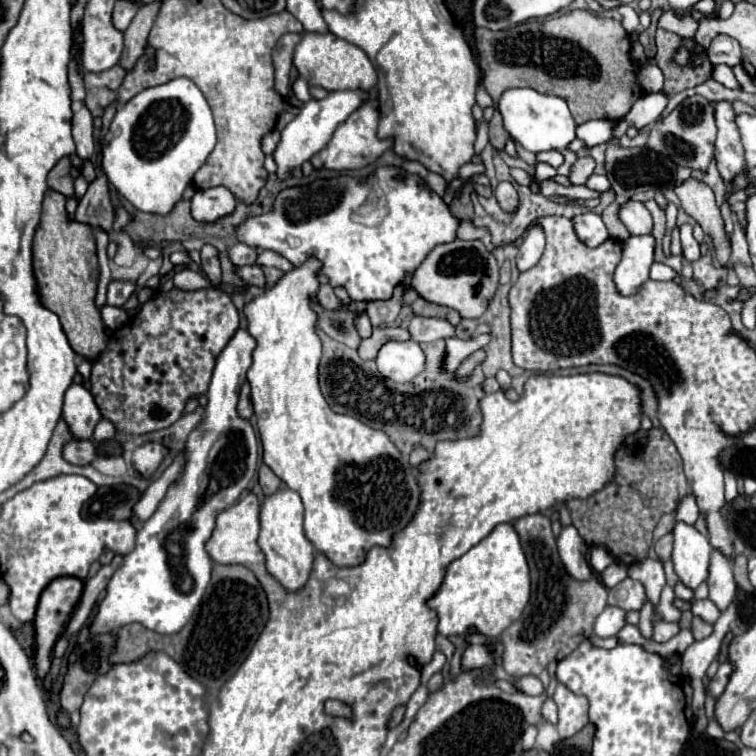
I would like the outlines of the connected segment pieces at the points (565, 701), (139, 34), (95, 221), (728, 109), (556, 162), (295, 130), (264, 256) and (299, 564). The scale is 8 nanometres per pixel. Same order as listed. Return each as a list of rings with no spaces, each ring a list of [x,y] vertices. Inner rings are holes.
[[[557,683],[553,699],[559,707],[559,735],[561,739],[569,739],[579,733],[589,723],[589,701],[583,695],[571,693],[563,683]]]
[[[159,1],[149,3],[149,5],[143,5],[137,11],[135,19],[131,21],[129,29],[123,33],[125,49],[123,49],[123,55],[121,55],[119,65],[125,71],[131,71],[135,67],[135,63],[139,61],[139,57],[143,55],[143,49],[147,45],[147,37],[149,37],[149,31],[153,27],[153,21],[155,21],[155,17],[159,13],[159,7],[161,7]]]
[[[101,153],[95,157],[97,177],[89,183],[85,195],[79,199],[75,219],[81,223],[89,223],[91,227],[103,227],[105,231],[113,233],[113,205],[109,201],[107,177],[101,169]]]
[[[727,101],[717,103],[715,121],[717,121],[717,141],[715,141],[717,169],[725,181],[733,181],[733,177],[745,167],[743,145],[739,141],[739,129],[735,125],[733,105]]]
[[[545,151],[545,153],[537,153],[537,161],[559,167],[563,163],[563,155],[559,151]]]
[[[355,89],[355,91],[333,91],[329,93],[329,97],[321,99],[321,101],[307,101],[299,107],[299,113],[295,115],[295,119],[281,131],[281,141],[273,153],[275,161],[277,161],[277,175],[279,179],[289,177],[289,171],[293,167],[301,167],[305,161],[309,161],[317,151],[321,151],[333,131],[337,129],[337,125],[341,125],[353,111],[357,111],[365,101],[369,99],[369,91],[363,89]]]
[[[261,251],[259,257],[257,257],[257,265],[267,265],[267,267],[277,267],[281,271],[289,271],[293,269],[293,265],[281,257],[279,253],[273,253],[273,251]]]
[[[283,487],[263,499],[259,547],[263,549],[267,557],[267,571],[285,589],[297,591],[297,587],[303,587],[307,583],[311,567],[313,567],[313,559],[315,559],[315,549],[303,533],[303,503],[299,493]]]

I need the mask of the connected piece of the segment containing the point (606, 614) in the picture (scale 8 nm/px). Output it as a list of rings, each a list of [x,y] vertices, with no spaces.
[[[607,605],[603,609],[603,613],[595,619],[595,625],[593,625],[593,635],[597,637],[613,637],[617,635],[625,625],[625,611],[619,609],[619,607],[611,607]]]

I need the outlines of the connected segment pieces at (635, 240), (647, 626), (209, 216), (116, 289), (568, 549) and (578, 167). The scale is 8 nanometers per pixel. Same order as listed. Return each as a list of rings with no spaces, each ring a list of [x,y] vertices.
[[[631,235],[623,241],[623,257],[615,269],[615,283],[623,295],[633,295],[649,279],[653,251],[653,235]]]
[[[649,599],[643,603],[643,613],[641,613],[641,621],[639,621],[639,631],[641,631],[641,635],[645,635],[645,637],[651,637],[651,633],[653,633],[653,605],[651,605]]]
[[[211,187],[197,191],[191,199],[191,215],[195,221],[217,221],[235,211],[237,199],[225,187]]]
[[[111,281],[107,287],[107,305],[121,307],[137,289],[137,283],[133,281]]]
[[[563,525],[561,535],[557,537],[557,547],[561,561],[571,577],[585,581],[591,577],[591,567],[587,563],[587,543],[579,535],[579,531],[573,525]]]
[[[579,157],[579,159],[573,163],[573,167],[571,167],[569,181],[571,181],[573,185],[583,185],[585,179],[593,173],[593,169],[595,169],[593,157]]]

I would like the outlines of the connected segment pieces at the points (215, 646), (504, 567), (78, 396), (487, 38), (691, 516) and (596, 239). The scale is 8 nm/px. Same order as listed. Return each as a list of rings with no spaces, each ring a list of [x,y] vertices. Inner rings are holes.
[[[213,565],[211,587],[207,587],[199,609],[193,619],[175,635],[161,637],[143,629],[143,625],[125,625],[117,631],[117,649],[111,661],[131,663],[143,659],[149,651],[163,651],[173,657],[185,673],[195,677],[211,693],[219,691],[225,681],[229,681],[239,665],[251,653],[259,633],[263,631],[269,617],[267,597],[257,581],[257,577],[243,565]],[[163,639],[163,643],[161,643]]]
[[[511,523],[497,525],[479,545],[469,549],[463,557],[455,559],[447,567],[447,575],[439,593],[427,601],[431,609],[439,613],[439,633],[443,637],[461,635],[469,629],[497,639],[503,629],[517,621],[529,601],[529,567],[521,541]]]
[[[77,383],[67,389],[63,401],[63,419],[67,421],[73,437],[89,439],[93,435],[95,425],[101,421],[101,413],[89,389]]]
[[[571,11],[561,17],[545,19],[545,21],[527,21],[517,27],[505,31],[491,31],[479,27],[475,31],[475,47],[479,51],[479,67],[483,71],[483,85],[493,99],[493,107],[497,107],[503,91],[511,87],[531,87],[541,93],[551,93],[563,97],[575,121],[581,125],[591,119],[613,119],[619,121],[627,115],[631,105],[641,95],[637,85],[637,67],[629,57],[631,41],[627,39],[627,31],[621,21],[611,17],[597,17],[591,11]]]
[[[687,495],[681,503],[679,503],[679,507],[677,507],[677,519],[679,521],[685,521],[685,523],[689,523],[689,525],[693,525],[695,521],[697,521],[697,517],[699,517],[699,507],[697,507],[697,501],[695,501],[695,495]]]
[[[589,211],[573,219],[575,233],[577,237],[587,245],[587,247],[599,247],[603,241],[609,239],[609,231],[601,219],[601,215]]]

